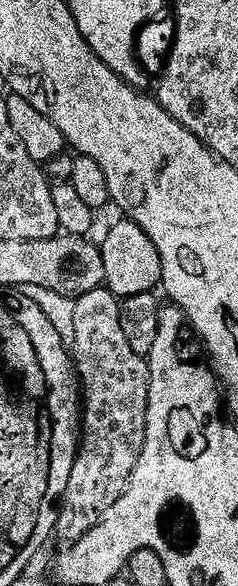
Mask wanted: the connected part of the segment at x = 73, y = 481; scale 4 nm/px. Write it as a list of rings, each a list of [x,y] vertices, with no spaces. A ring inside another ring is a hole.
[[[106,287],[94,289],[75,301],[73,331],[75,343],[69,352],[75,363],[75,372],[81,386],[81,448],[75,454],[73,471],[69,475],[67,492],[57,509],[57,537],[63,543],[81,539],[125,495],[133,471],[141,459],[141,451],[147,442],[147,408],[149,407],[149,383],[151,367],[148,358],[137,355],[121,331],[120,298]]]

